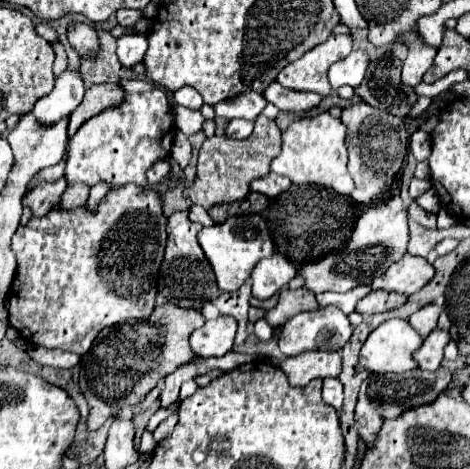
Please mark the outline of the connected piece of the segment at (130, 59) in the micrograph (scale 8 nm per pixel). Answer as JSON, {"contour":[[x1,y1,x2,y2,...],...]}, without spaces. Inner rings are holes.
{"contour":[[143,34,135,36,121,36,117,40,117,56,123,66,135,66,137,62,143,60,147,50,147,38]]}

